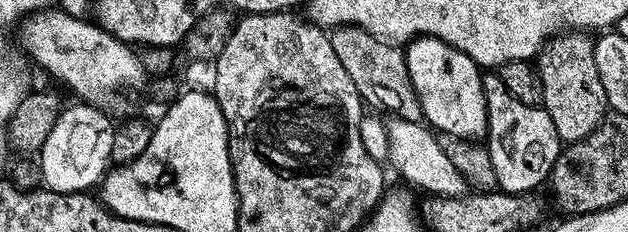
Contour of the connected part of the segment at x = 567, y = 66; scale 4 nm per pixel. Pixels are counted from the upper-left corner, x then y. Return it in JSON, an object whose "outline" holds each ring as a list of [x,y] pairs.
{"outline":[[[567,30],[542,45],[536,57],[540,82],[544,82],[541,107],[552,118],[556,134],[566,144],[584,139],[606,119],[608,107],[603,83],[597,73],[594,57],[595,41],[582,30]]]}

